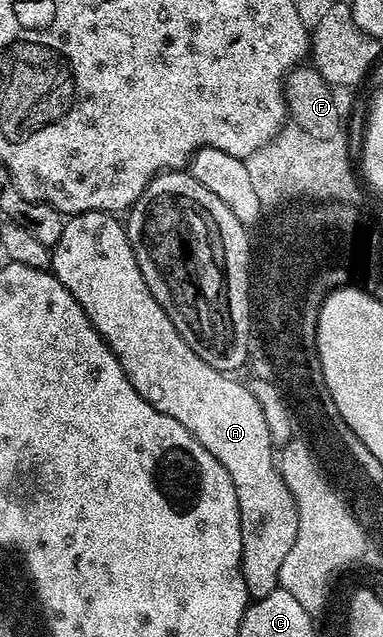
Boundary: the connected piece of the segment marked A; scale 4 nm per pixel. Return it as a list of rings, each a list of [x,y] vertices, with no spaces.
[[[85,211],[82,215],[69,216],[64,225],[64,233],[60,233],[60,241],[52,248],[50,257],[52,273],[62,282],[64,289],[68,289],[68,293],[72,293],[72,297],[76,297],[76,301],[84,309],[88,321],[92,321],[94,328],[100,332],[103,339],[106,340],[106,344],[112,349],[114,356],[120,361],[120,365],[124,369],[128,381],[132,381],[136,393],[140,393],[140,397],[144,397],[144,401],[148,401],[148,405],[160,409],[160,413],[168,413],[168,417],[172,417],[172,421],[180,421],[180,425],[184,425],[184,429],[188,429],[192,433],[192,437],[196,437],[196,441],[200,441],[200,445],[204,445],[204,449],[208,449],[208,453],[212,453],[212,457],[216,457],[216,461],[220,461],[220,465],[224,465],[228,477],[232,477],[242,522],[242,572],[244,573],[246,593],[251,600],[263,599],[268,597],[268,593],[279,590],[280,565],[284,564],[284,557],[291,552],[296,542],[298,521],[296,501],[276,466],[276,444],[270,438],[270,429],[268,421],[265,419],[264,409],[261,408],[253,393],[249,391],[245,382],[237,383],[233,374],[218,371],[212,365],[208,365],[208,361],[196,357],[196,353],[187,345],[184,337],[180,337],[180,333],[176,333],[176,325],[172,325],[168,313],[164,313],[164,309],[156,301],[156,297],[152,297],[152,293],[140,273],[140,265],[136,265],[136,257],[130,248],[125,226],[119,220],[117,223],[114,219],[117,218],[113,214],[104,211]]]

